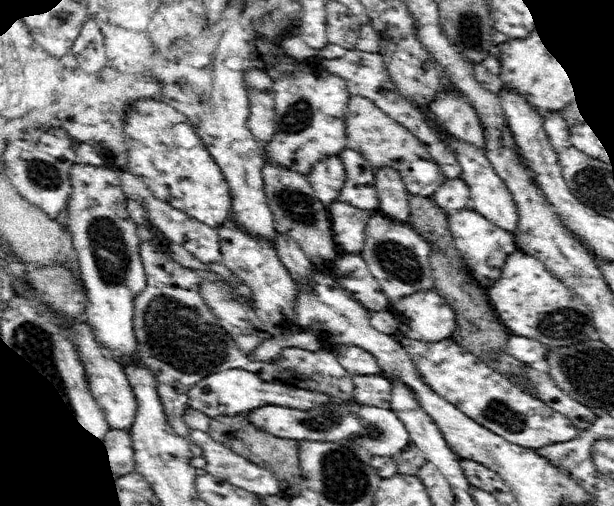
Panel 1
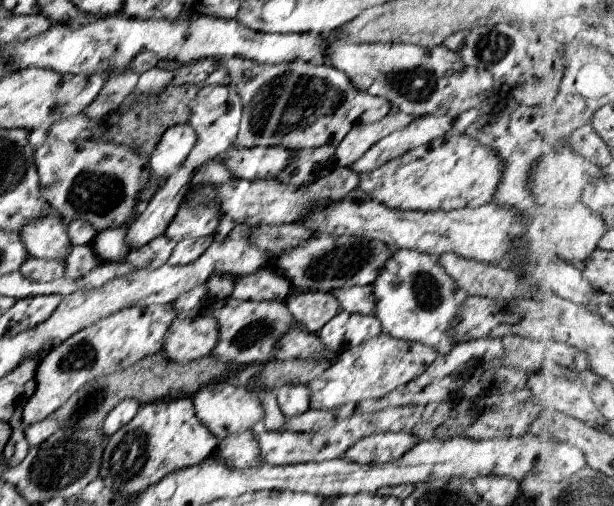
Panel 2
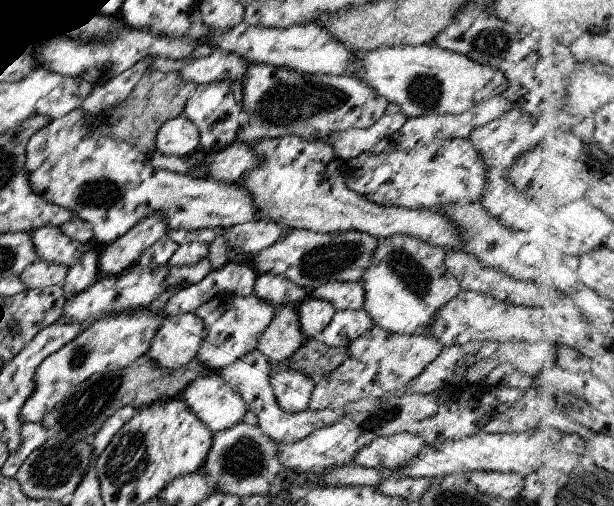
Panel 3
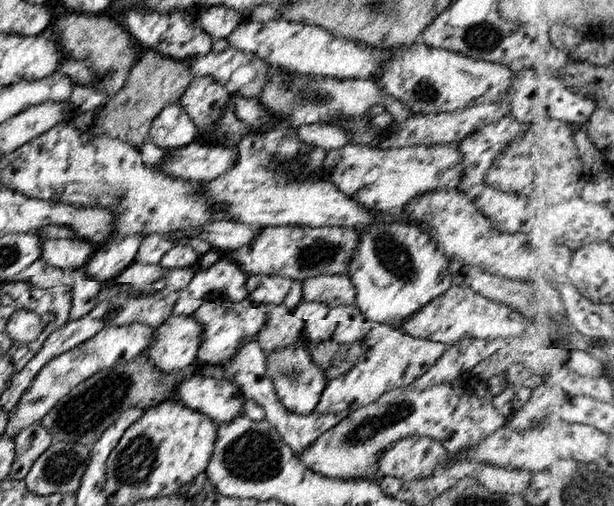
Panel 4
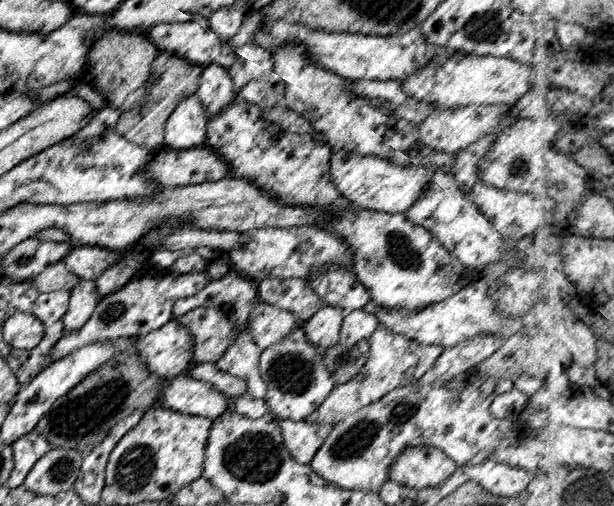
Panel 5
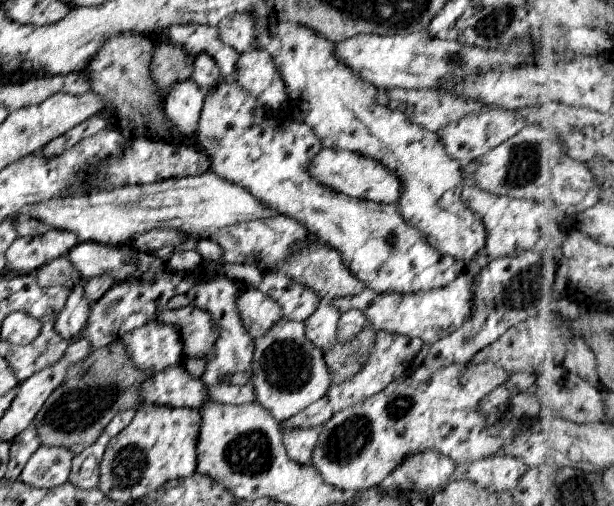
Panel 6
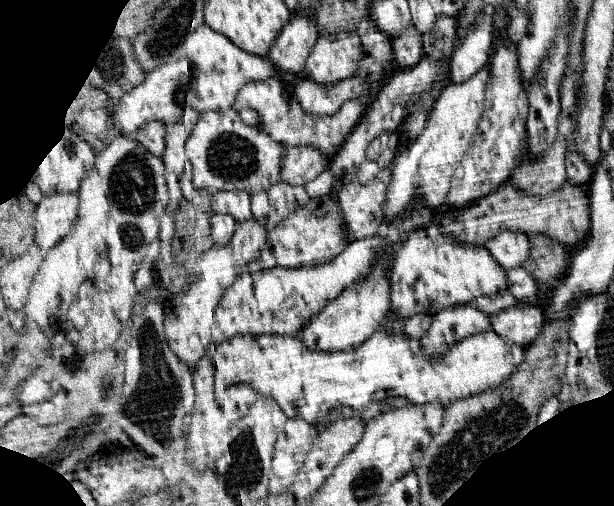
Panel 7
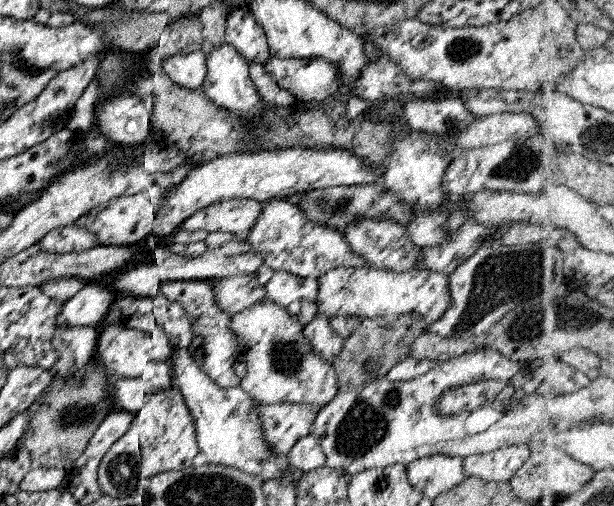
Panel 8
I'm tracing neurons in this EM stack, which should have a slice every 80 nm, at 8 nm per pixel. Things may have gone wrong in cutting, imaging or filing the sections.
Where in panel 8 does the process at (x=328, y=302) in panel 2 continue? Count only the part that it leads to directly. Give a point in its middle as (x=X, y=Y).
(x=319, y=335)

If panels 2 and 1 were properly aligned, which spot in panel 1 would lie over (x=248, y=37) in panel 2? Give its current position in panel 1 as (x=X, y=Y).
(x=138, y=400)

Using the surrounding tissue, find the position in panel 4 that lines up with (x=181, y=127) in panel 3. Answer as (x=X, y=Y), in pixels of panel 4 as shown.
(x=174, y=127)

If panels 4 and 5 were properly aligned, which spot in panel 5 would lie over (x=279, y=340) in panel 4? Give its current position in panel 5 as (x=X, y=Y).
(x=278, y=344)

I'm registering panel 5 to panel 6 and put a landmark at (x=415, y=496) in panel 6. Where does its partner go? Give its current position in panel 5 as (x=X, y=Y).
(x=421, y=500)

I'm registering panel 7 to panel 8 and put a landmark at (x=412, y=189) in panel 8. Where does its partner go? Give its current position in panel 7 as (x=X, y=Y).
(x=287, y=360)

